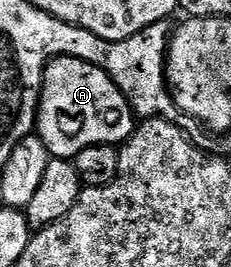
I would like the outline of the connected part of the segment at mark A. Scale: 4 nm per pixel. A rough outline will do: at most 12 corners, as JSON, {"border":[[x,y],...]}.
{"border":[[46,64],[35,133],[50,158],[124,145],[135,114],[99,67]]}

